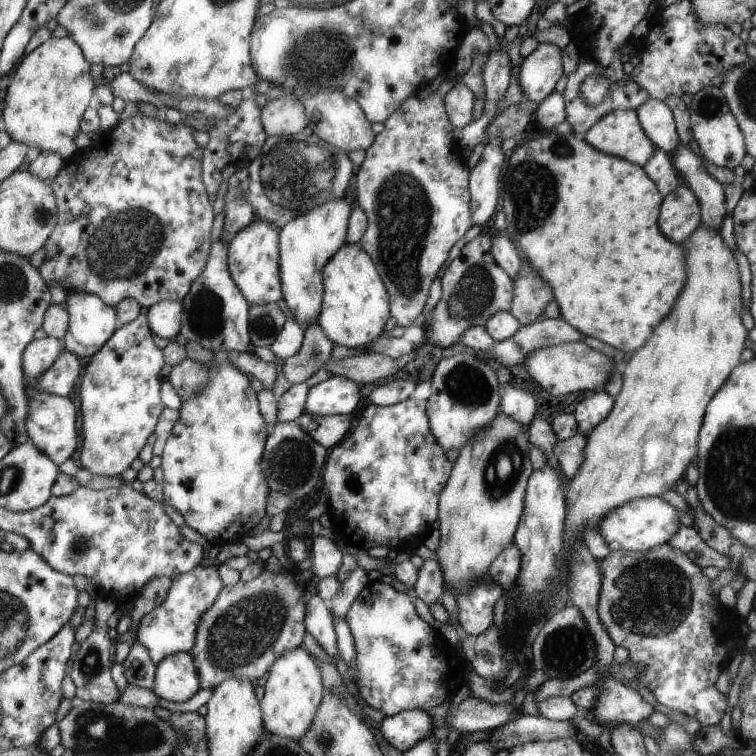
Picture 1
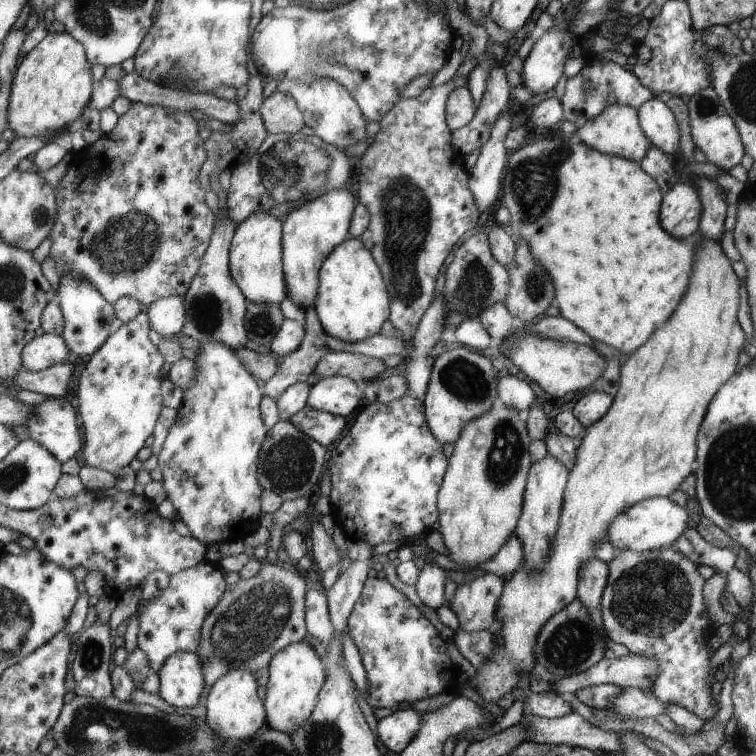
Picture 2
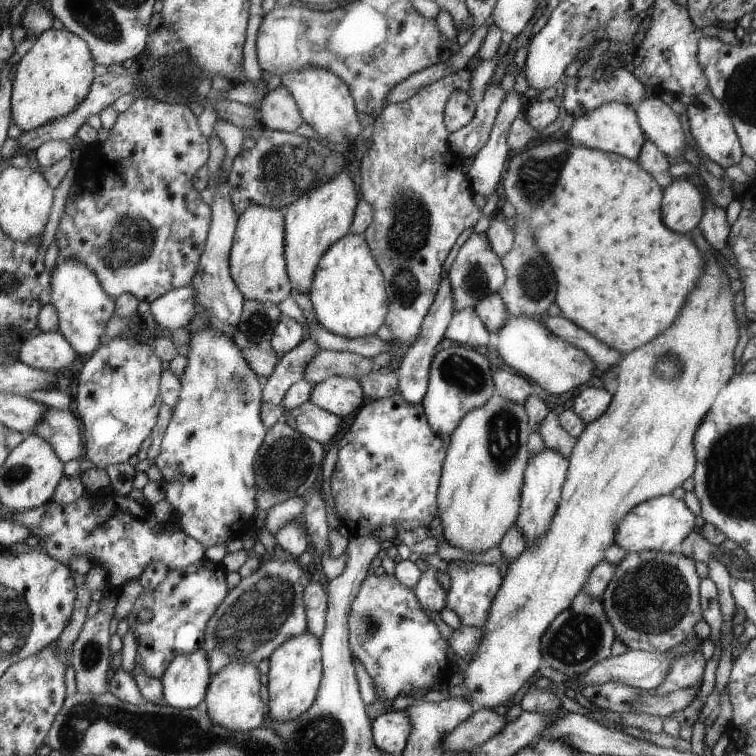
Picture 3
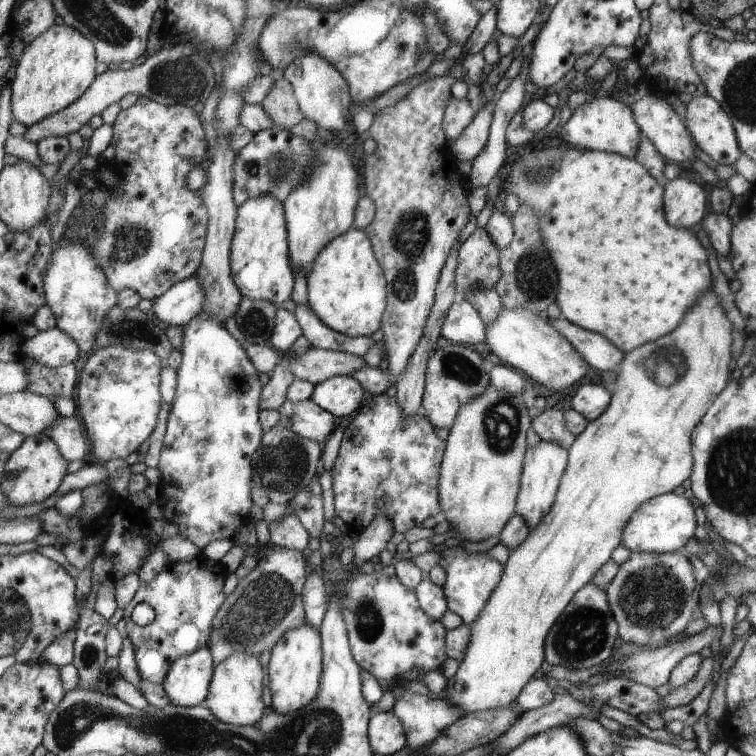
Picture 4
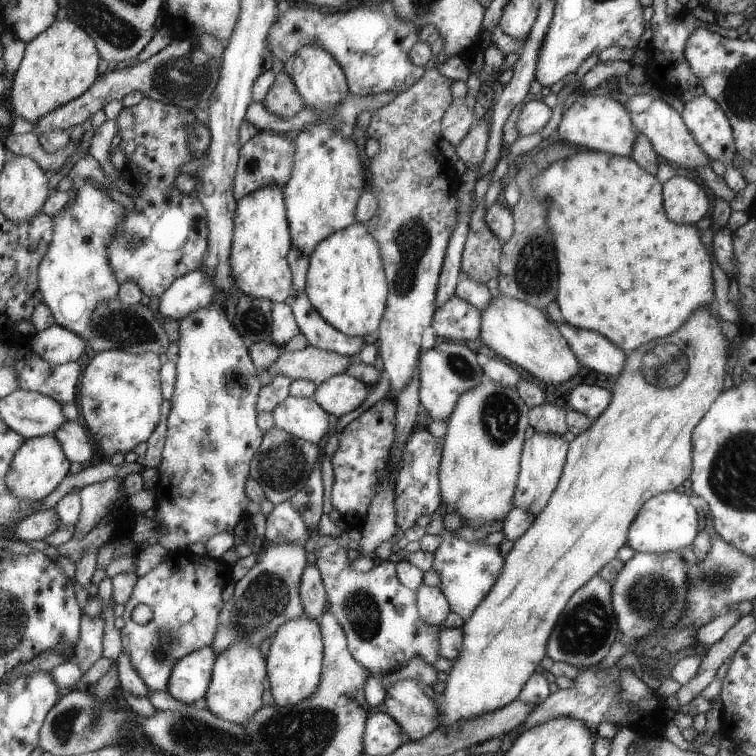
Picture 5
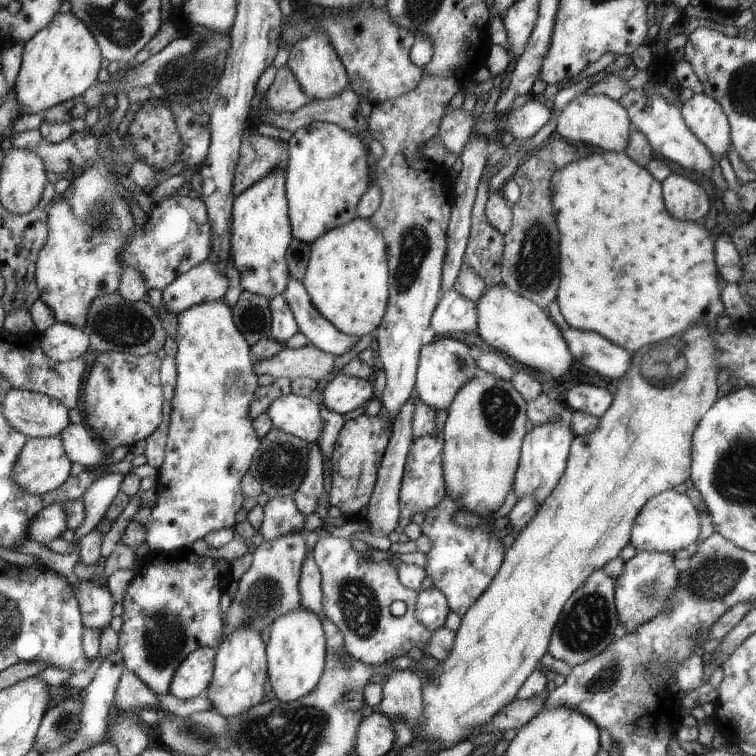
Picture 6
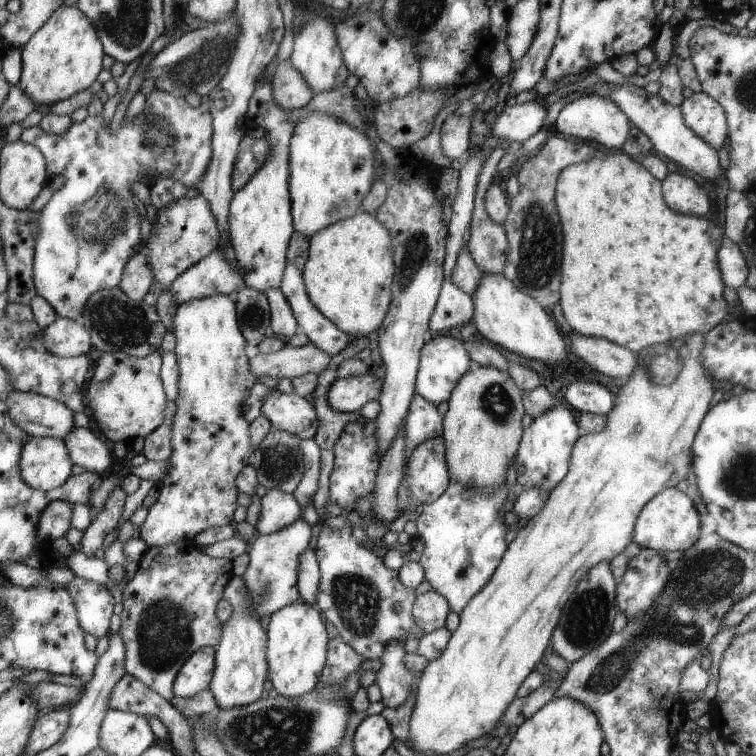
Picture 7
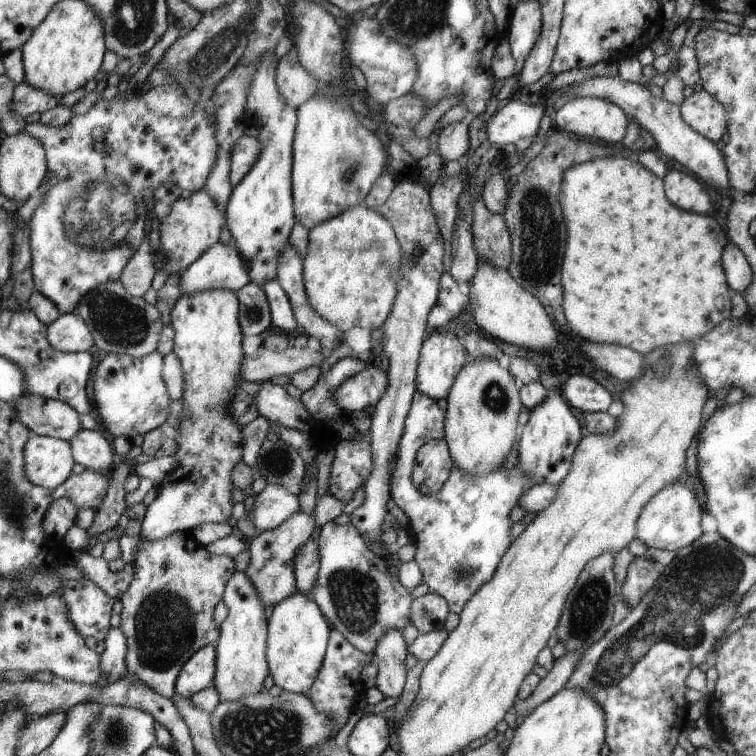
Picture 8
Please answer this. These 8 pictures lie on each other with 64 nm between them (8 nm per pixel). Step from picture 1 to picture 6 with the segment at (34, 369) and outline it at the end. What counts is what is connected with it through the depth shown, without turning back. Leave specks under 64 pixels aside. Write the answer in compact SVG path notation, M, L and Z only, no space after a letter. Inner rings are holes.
M56 321L41 334L40 346L52 360L69 361L88 350L90 335L89 330Z

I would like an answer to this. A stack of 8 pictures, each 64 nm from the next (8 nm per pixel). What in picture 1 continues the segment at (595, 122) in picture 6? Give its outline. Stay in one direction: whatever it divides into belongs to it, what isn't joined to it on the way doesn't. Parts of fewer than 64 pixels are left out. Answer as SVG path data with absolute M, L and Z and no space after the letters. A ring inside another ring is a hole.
M637 109L613 110L605 114L584 139L603 153L643 167L653 157L656 145L646 136Z

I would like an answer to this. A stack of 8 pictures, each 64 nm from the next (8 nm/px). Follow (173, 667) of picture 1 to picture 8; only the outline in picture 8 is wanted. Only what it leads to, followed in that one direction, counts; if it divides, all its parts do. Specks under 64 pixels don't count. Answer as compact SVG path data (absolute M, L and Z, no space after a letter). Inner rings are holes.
M206 645L196 652L177 676L177 694L191 698L213 682L217 670L217 645Z

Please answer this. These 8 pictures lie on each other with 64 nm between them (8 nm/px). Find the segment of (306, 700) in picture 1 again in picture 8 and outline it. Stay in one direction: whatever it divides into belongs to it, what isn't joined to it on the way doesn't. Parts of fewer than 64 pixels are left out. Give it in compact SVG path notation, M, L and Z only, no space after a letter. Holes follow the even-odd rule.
M296 592L277 604L269 620L268 659L270 674L276 685L284 692L304 693L313 686L324 666L324 652L330 626L325 613L309 594Z

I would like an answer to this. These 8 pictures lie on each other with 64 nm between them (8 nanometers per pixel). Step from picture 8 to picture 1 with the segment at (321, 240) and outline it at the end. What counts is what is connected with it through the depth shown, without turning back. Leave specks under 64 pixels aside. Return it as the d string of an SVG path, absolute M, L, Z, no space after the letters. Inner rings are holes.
M346 243L328 261L322 272L325 291L321 304L319 325L323 328L326 336L334 344L348 348L367 346L368 342L380 337L380 334L383 334L382 330L384 330L386 320L391 317L391 306L389 304L389 291L385 287L385 281L381 279L380 273L377 271L373 258L358 244Z

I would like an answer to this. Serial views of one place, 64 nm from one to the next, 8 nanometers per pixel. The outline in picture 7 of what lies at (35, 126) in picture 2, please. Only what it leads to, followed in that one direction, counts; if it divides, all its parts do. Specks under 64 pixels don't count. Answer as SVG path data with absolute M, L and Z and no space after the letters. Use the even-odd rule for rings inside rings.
M75 5L58 7L45 26L22 48L23 69L18 86L38 105L51 106L88 89L102 70L102 50L96 26Z

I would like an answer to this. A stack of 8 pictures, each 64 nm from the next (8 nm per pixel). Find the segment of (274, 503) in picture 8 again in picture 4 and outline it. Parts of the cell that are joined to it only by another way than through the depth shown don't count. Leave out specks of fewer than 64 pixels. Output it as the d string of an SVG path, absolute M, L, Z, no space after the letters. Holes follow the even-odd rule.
M294 514L287 515L283 520L270 524L271 542L273 545L280 545L282 548L302 551L309 546L309 532L305 525Z

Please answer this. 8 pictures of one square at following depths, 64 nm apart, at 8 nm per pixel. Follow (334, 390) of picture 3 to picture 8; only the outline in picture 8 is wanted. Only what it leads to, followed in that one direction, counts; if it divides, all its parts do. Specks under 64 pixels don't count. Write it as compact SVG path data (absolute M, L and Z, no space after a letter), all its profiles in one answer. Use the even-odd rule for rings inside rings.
M368 364L358 374L347 378L334 391L336 406L344 411L362 411L367 406L376 406L389 386L388 372L382 372L378 365Z

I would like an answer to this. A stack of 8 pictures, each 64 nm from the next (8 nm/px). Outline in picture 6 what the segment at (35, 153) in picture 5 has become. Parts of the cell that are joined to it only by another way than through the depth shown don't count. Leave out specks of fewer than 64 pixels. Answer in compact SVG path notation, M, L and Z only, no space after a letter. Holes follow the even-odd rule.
M88 127L80 132L73 132L66 140L59 143L50 144L42 136L40 130L30 130L26 132L14 132L11 138L11 145L14 149L26 149L34 151L45 162L46 168L50 172L66 172L84 164L92 166L85 170L80 177L74 179L70 188L72 194L66 200L56 202L48 207L48 238L44 246L40 249L35 270L35 279L40 291L39 298L45 302L53 311L58 322L74 325L82 330L87 329L88 317L93 300L102 295L116 293L121 281L123 266L121 264L121 252L124 251L125 242L137 231L138 226L134 223L134 216L130 212L130 206L115 187L119 184L116 176L112 176L110 168L98 156L99 136L93 136Z

